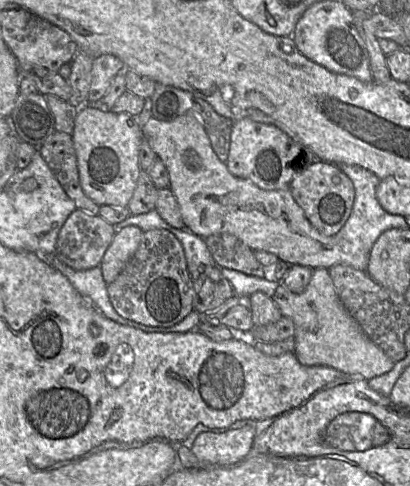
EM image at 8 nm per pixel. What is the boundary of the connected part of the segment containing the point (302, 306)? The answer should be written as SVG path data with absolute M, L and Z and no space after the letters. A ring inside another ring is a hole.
M327 268L312 269L311 279L302 293L293 293L280 283L272 296L283 316L289 317L295 326L294 354L306 366L328 366L349 374L360 374L365 380L391 370L394 362L365 334L357 321L341 302Z

